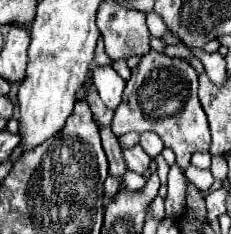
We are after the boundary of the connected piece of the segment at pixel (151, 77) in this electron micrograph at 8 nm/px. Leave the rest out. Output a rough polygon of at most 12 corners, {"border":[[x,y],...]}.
{"border":[[150,50],[112,132],[156,132],[182,170],[212,136],[190,62]]}

